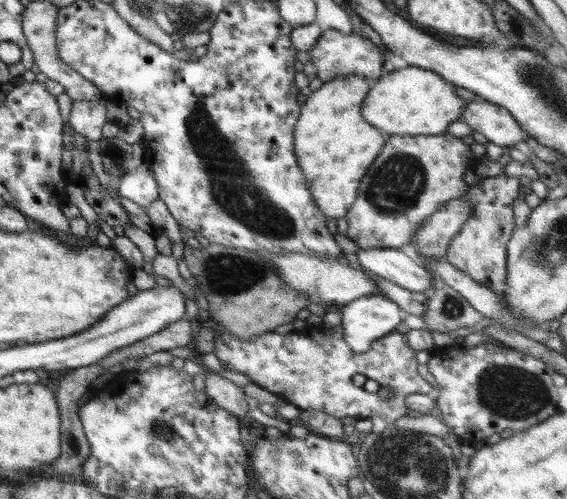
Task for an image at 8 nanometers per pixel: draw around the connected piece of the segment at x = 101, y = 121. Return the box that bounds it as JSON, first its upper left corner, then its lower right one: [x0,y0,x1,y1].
[70,100,106,141]

